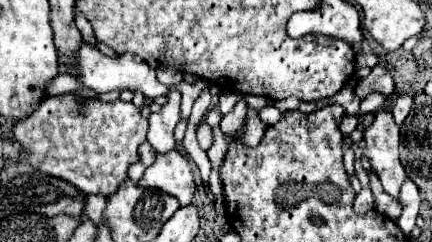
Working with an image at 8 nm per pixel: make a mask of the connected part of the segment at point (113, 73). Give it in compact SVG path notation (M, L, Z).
M80 45L80 51L76 53L76 63L80 63L78 81L84 87L94 89L96 93L108 93L108 91L116 91L116 89L128 89L132 93L140 91L146 97L166 96L168 93L166 85L162 85L158 81L156 71L152 67L148 67L148 63L144 63L144 59L140 59L136 55L108 57L92 45Z

